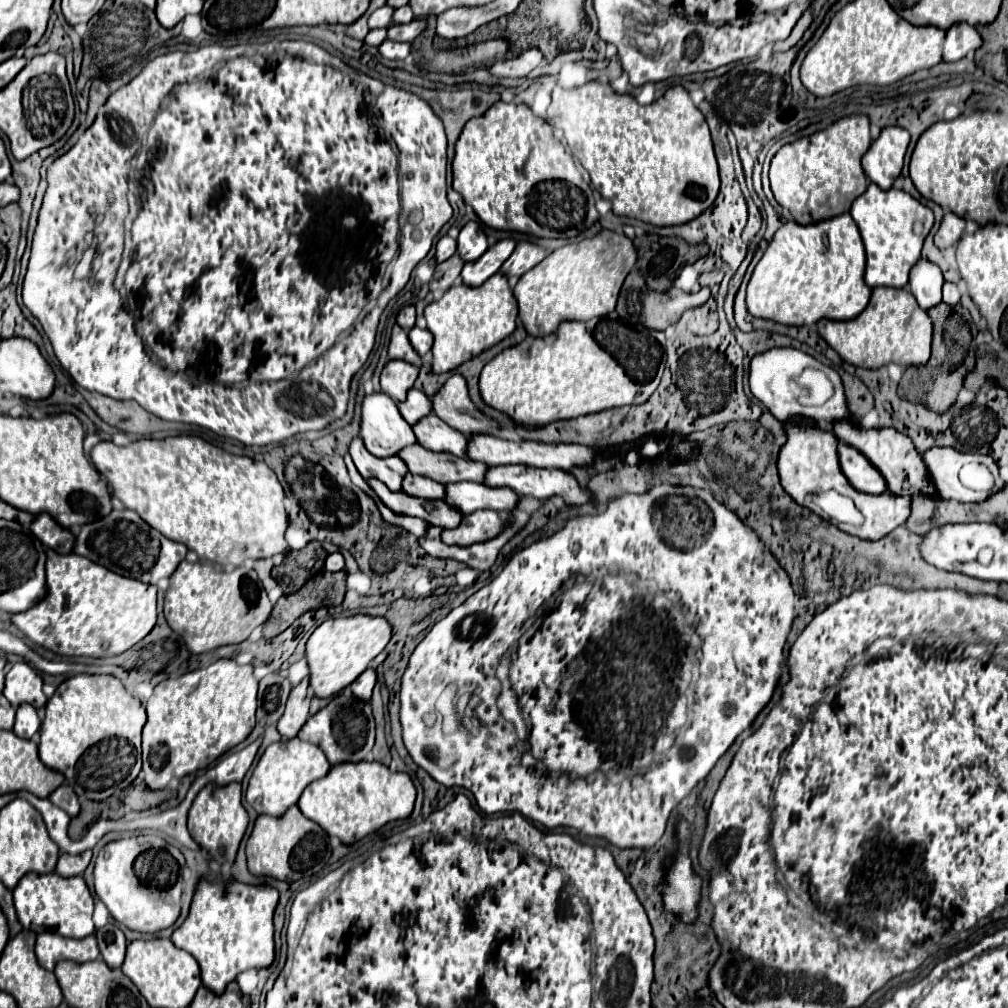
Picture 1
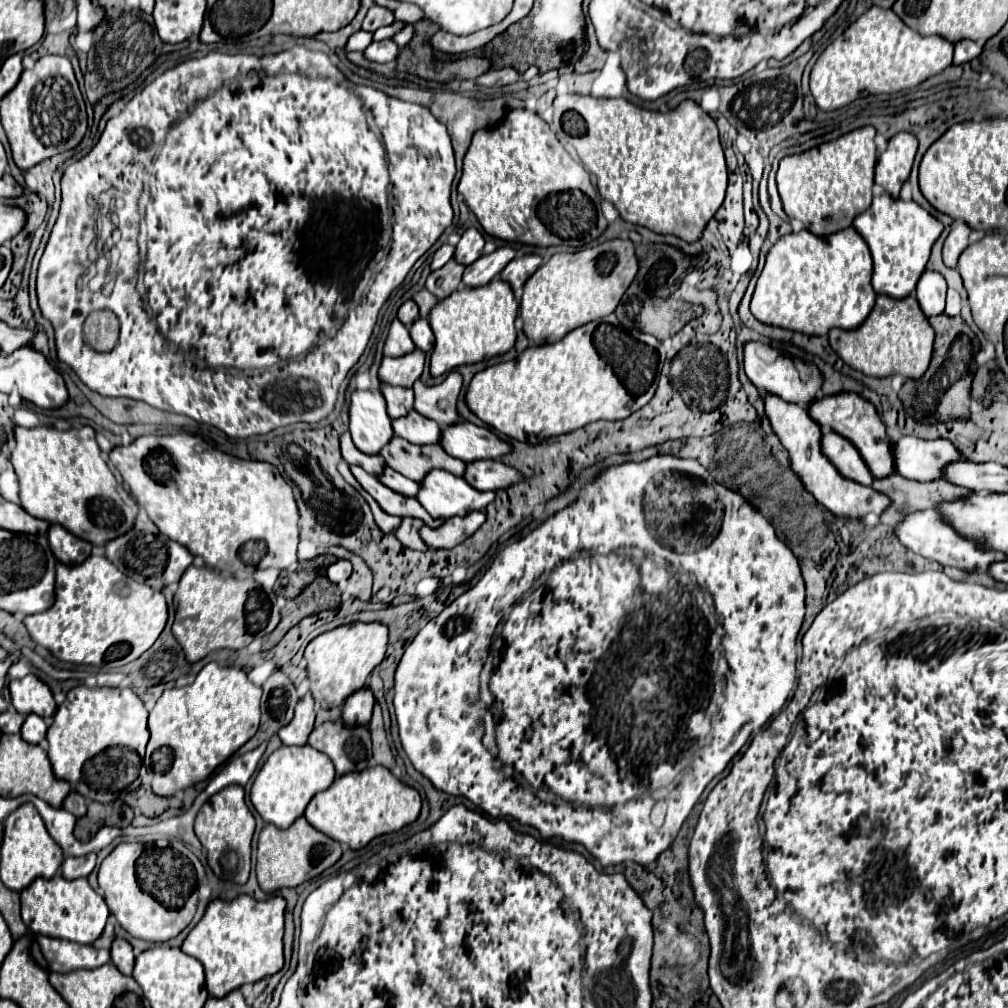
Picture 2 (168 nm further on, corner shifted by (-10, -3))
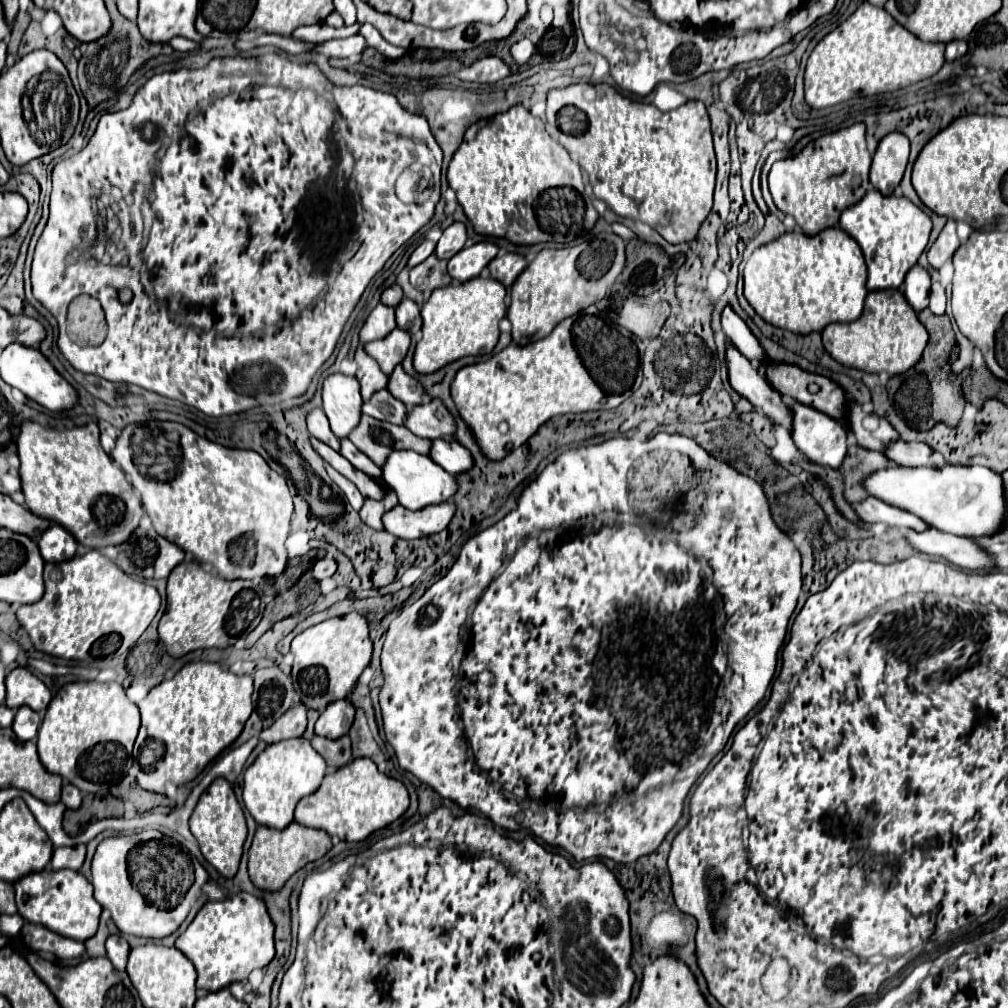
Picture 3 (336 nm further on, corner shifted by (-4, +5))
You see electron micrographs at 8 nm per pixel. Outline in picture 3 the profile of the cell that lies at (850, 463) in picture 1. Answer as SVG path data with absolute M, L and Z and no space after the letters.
M794 402L790 410L794 418L790 434L796 448L814 464L838 468L846 456L846 428L836 418L800 402Z

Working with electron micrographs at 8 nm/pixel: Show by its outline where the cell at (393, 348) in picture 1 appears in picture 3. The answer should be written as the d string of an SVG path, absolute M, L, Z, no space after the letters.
M378 304L366 318L364 326L360 328L360 342L372 342L378 338L384 338L390 330L396 328L396 318L394 318L394 308Z

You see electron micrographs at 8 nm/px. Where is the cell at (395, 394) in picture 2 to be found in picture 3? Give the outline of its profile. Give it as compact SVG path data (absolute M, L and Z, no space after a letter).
M362 346L356 348L356 352L354 352L354 362L358 364L356 378L358 378L358 382L360 382L362 400L370 400L370 396L372 396L376 390L386 388L388 376L382 374L380 366L364 352Z

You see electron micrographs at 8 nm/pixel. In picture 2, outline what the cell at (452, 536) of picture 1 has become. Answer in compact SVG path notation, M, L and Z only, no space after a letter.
M472 512L466 516L456 516L456 518L448 518L444 522L444 526L440 528L428 528L424 526L420 530L422 540L432 546L432 548L454 548L458 544L462 544L466 538L470 538L482 524L486 522L486 514L484 512Z

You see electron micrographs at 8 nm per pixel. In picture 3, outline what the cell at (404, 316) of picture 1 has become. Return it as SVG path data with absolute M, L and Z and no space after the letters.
M392 284L390 288L386 288L384 292L382 292L382 296L380 296L380 302L382 304L386 304L386 306L398 306L400 304L400 300L404 298L404 294L402 294L402 288L398 286L398 284Z

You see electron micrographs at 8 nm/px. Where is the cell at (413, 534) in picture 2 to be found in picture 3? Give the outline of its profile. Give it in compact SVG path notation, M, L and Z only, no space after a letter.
M384 490L384 498L382 500L372 500L372 498L364 498L364 504L360 508L360 518L364 524L368 524L370 528L374 530L384 530L382 528L382 514L390 508L394 508L398 502L396 502L396 494L394 492L388 492Z

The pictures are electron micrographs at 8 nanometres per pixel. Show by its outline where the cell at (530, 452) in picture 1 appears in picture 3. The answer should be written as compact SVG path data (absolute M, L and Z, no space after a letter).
M432 398L428 404L418 404L406 412L404 426L420 438L434 440L442 436L452 436L456 430L454 418L450 412L444 412L444 404L438 398Z

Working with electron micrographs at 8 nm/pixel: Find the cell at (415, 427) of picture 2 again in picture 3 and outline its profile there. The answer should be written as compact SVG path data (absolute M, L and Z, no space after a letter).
M378 390L378 394L372 394L372 398L362 404L362 414L368 414L376 420L402 424L406 418L406 406L398 402L388 390Z

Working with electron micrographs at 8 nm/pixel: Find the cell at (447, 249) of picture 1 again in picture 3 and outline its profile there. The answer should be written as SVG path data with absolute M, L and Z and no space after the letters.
M424 240L422 244L418 244L416 246L416 250L410 254L410 258L408 258L408 266L412 268L412 266L416 266L416 264L420 264L420 262L424 262L432 252L434 252L434 242L430 242L430 240Z

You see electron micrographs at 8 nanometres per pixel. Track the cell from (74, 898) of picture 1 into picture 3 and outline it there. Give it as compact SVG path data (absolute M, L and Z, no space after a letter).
M42 870L24 876L14 882L16 888L16 906L18 914L34 924L42 924L48 930L72 938L72 940L88 940L98 930L98 920L102 914L102 906L92 896L92 884L76 870Z

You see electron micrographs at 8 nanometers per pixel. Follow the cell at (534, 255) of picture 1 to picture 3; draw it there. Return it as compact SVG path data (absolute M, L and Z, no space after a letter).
M504 254L504 256L496 256L490 264L490 276L498 282L502 282L506 288L512 286L512 282L518 278L518 274L526 268L526 258L520 254Z

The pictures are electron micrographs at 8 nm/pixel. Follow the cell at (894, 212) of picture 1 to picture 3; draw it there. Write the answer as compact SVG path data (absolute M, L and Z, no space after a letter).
M868 190L858 204L842 212L840 228L846 234L850 234L862 248L868 266L866 288L886 290L886 288L898 288L904 282L906 272L916 264L916 260L920 258L920 254L928 244L932 222L908 198L882 196L878 190Z

